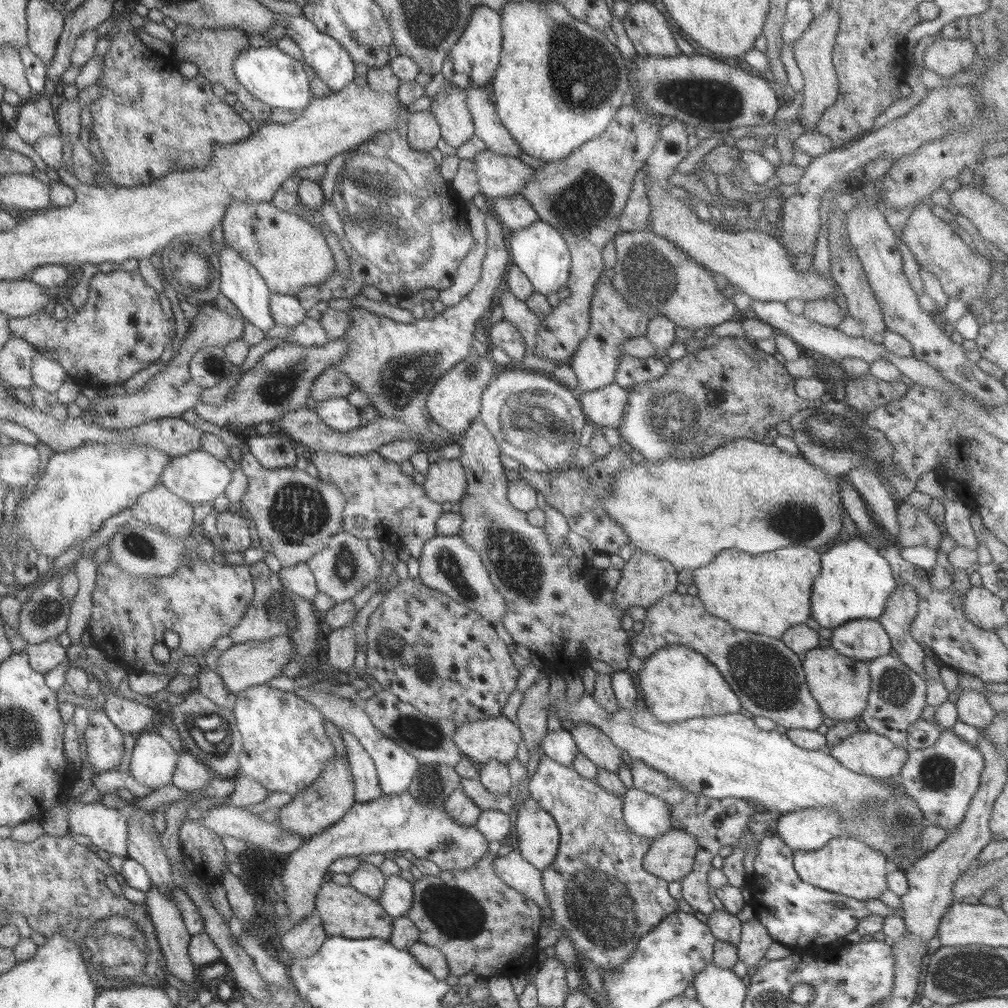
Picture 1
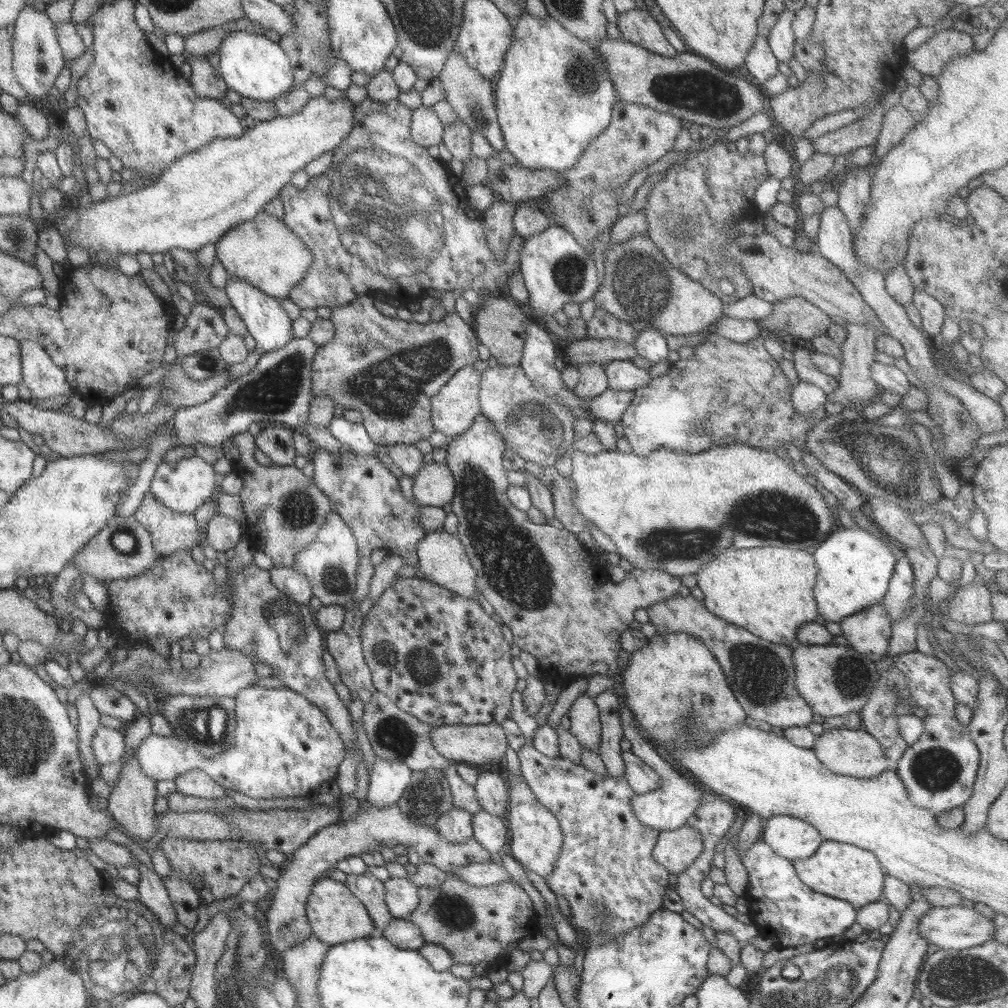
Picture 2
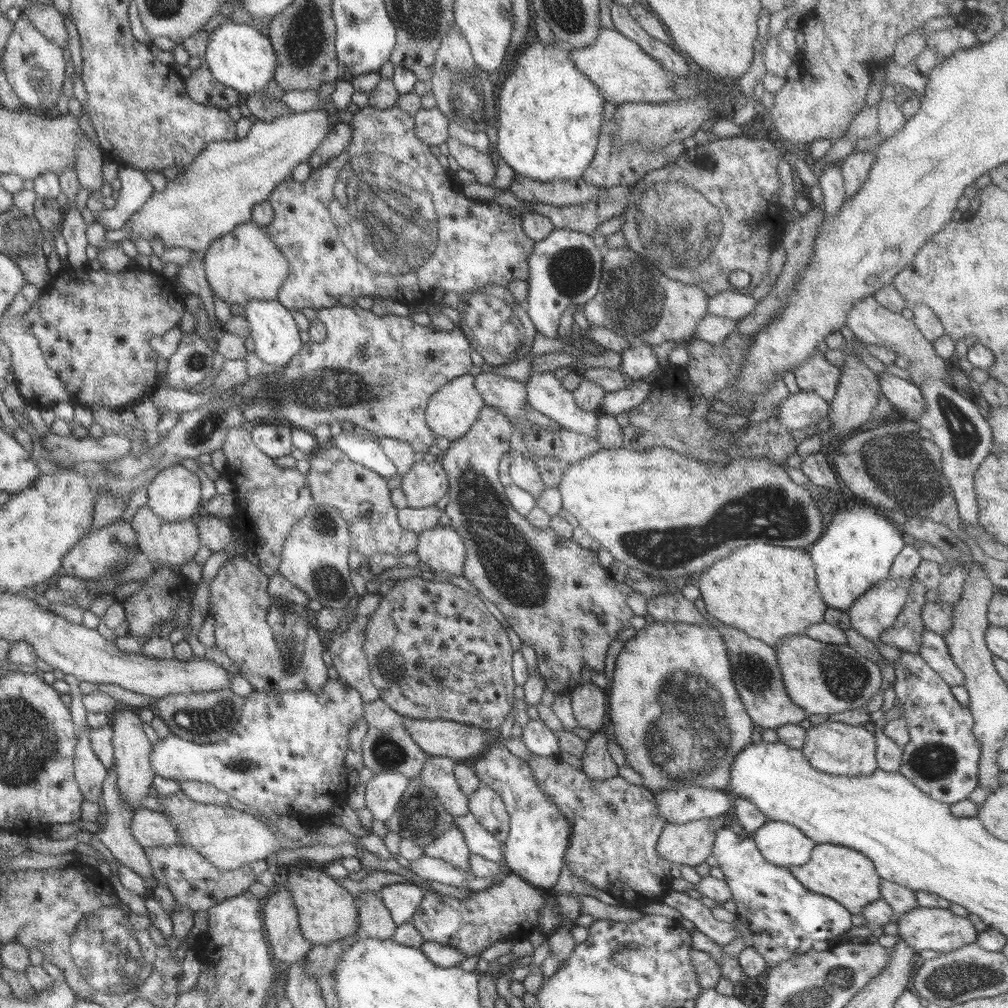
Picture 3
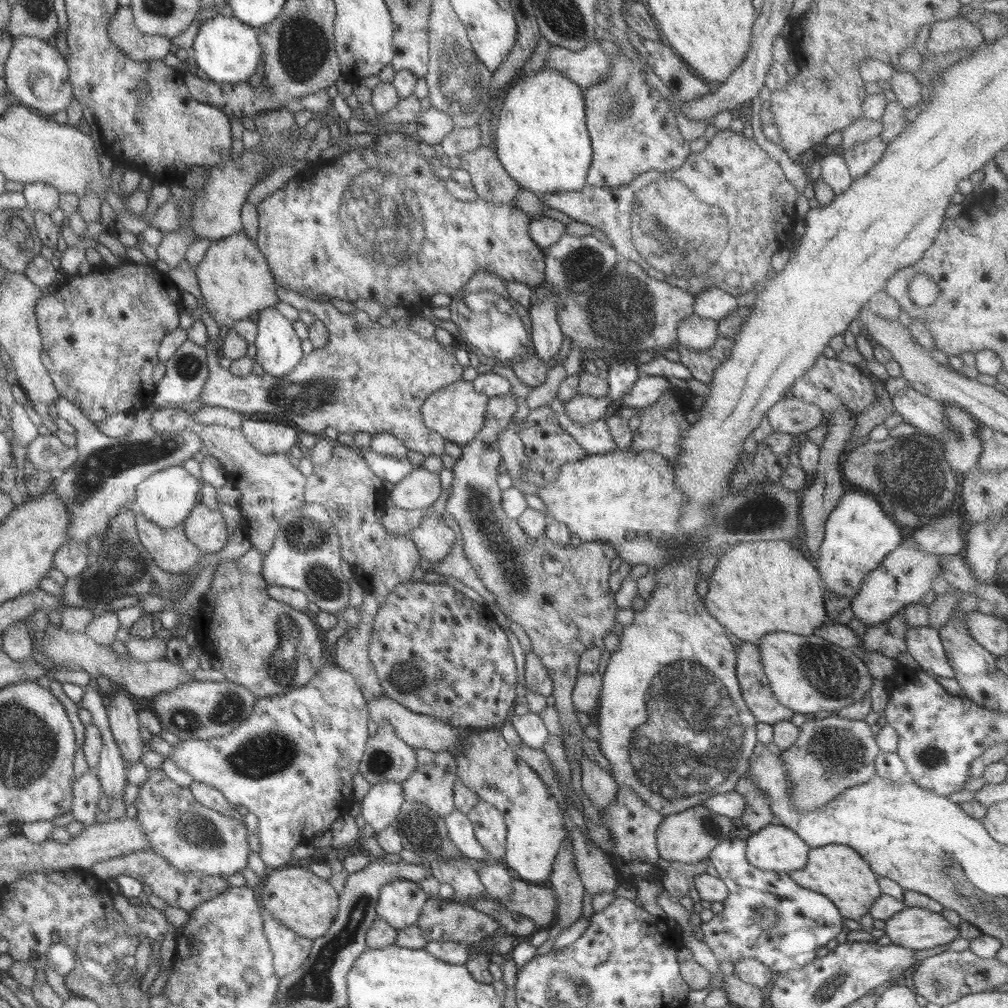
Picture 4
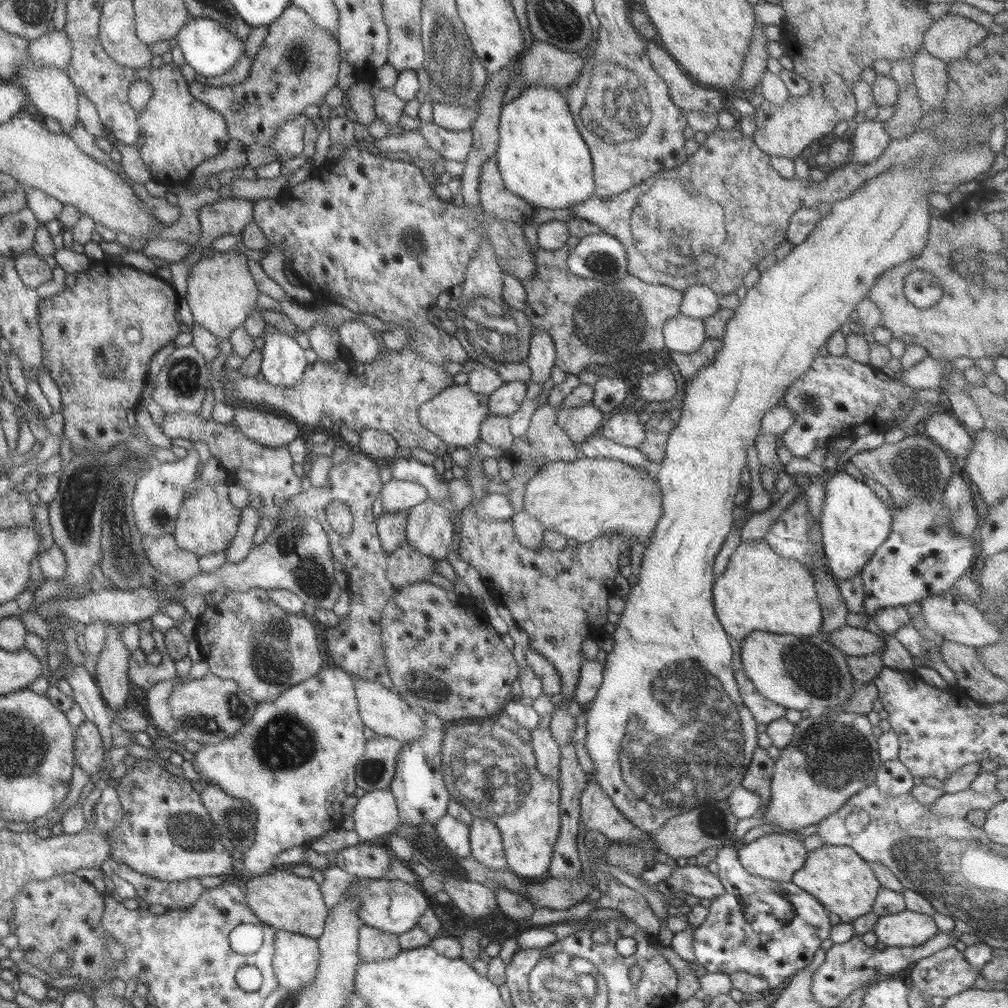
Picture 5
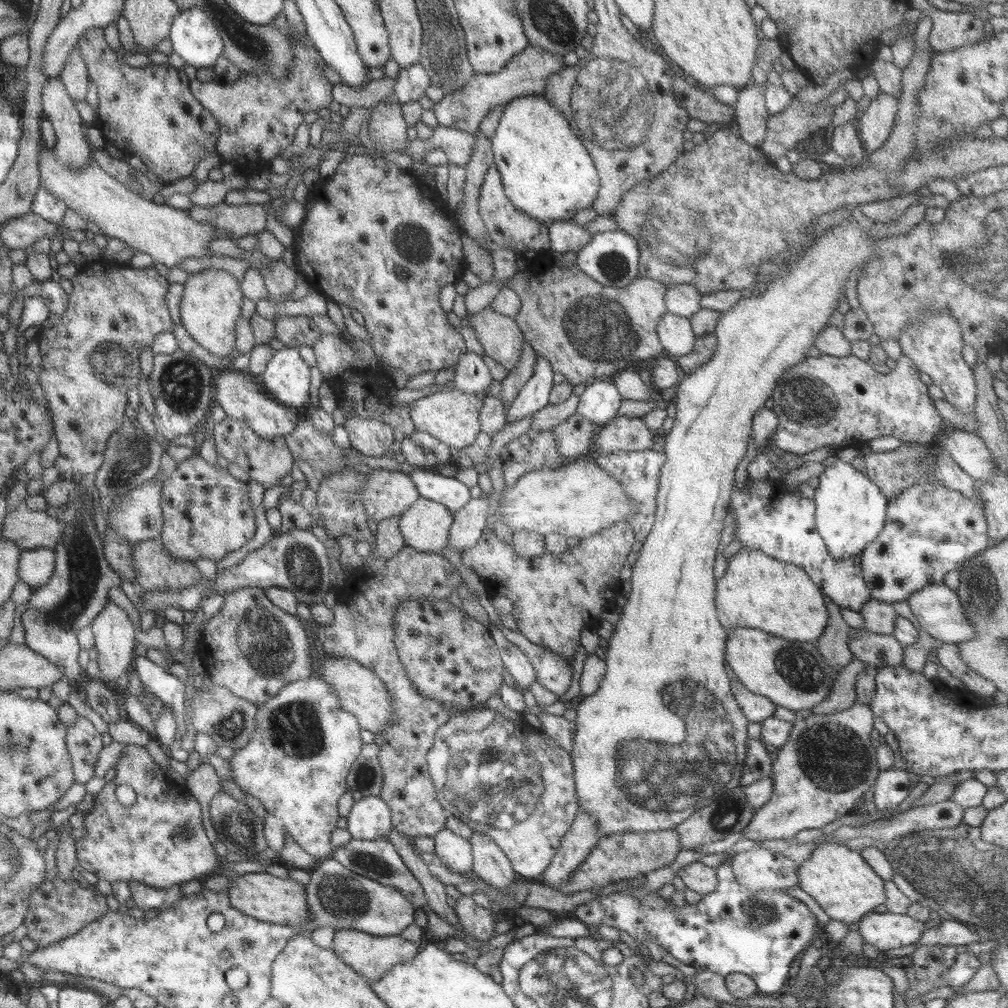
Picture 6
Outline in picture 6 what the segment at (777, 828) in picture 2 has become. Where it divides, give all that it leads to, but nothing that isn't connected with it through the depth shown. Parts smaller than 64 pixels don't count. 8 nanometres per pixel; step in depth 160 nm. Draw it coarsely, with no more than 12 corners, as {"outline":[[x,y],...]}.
{"outline":[[768,849],[735,850],[730,864],[748,890],[799,884],[799,866]]}

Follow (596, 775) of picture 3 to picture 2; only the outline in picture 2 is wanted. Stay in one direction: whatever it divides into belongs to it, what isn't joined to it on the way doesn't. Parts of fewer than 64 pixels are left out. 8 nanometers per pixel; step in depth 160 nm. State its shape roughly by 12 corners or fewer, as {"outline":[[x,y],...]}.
{"outline":[[614,690],[594,697],[600,712],[597,753],[613,777],[623,777],[620,698]]}

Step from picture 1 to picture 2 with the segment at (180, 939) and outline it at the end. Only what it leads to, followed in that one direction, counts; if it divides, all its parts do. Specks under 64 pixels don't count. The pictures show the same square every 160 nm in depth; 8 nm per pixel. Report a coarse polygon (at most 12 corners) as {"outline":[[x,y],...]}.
{"outline":[[137,859],[139,901],[173,930],[176,913],[160,875]]}

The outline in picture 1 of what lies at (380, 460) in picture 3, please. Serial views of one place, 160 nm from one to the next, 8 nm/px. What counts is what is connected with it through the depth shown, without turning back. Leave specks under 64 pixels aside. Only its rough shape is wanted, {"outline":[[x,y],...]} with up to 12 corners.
{"outline":[[346,396],[327,398],[315,411],[330,428],[360,428],[360,408]]}

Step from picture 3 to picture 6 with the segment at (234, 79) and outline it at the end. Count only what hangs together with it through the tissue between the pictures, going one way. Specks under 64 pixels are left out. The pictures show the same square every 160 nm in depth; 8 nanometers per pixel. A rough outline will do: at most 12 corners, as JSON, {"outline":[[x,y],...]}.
{"outline":[[183,9],[171,26],[173,51],[196,69],[225,47],[208,15]]}

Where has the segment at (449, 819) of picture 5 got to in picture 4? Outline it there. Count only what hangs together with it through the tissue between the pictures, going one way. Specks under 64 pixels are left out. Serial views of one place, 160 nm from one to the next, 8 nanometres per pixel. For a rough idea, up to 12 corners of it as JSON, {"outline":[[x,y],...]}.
{"outline":[[454,810],[443,819],[450,840],[473,862],[490,860],[476,840],[468,815]]}

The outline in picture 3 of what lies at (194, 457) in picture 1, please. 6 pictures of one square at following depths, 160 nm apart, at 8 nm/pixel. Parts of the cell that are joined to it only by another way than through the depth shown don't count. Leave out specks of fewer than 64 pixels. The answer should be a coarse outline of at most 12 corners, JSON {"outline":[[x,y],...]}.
{"outline":[[183,465],[161,470],[147,505],[162,520],[202,513],[198,475]]}

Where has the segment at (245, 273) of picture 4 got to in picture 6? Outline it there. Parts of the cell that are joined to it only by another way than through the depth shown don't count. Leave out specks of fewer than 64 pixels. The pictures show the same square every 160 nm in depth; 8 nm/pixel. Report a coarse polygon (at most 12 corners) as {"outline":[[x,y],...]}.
{"outline":[[218,268],[193,273],[181,325],[214,356],[234,350],[239,282]]}

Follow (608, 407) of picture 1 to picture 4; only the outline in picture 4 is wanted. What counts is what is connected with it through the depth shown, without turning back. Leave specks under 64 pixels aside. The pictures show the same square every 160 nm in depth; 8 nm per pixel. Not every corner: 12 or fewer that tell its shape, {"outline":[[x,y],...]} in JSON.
{"outline":[[642,376],[621,398],[646,408],[674,390],[666,377]]}

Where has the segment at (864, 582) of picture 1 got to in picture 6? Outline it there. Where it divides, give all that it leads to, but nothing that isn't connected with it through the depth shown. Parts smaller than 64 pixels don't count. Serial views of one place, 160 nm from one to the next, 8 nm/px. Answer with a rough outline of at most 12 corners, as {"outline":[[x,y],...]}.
{"outline":[[835,459],[811,498],[834,559],[858,555],[884,528],[889,500]]}

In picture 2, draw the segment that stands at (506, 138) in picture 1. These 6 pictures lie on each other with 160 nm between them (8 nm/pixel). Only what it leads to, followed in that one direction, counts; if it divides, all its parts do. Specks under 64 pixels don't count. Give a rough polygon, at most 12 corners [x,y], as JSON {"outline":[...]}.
{"outline":[[452,51],[437,77],[445,101],[496,153],[504,143],[492,81]]}

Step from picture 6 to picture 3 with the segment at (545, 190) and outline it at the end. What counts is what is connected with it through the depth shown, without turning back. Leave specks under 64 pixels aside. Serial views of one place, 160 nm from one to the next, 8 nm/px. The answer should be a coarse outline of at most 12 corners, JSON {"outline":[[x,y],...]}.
{"outline":[[533,43],[496,92],[516,175],[578,180],[604,98],[570,48]]}

